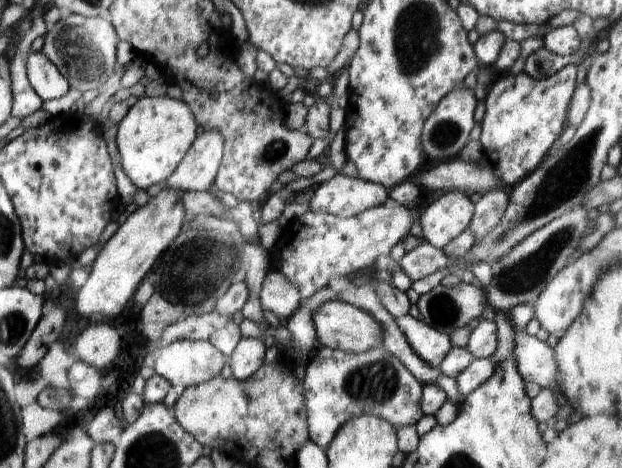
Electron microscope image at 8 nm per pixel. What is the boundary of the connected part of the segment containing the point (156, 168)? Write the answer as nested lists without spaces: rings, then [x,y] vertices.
[[[143,97],[128,110],[118,124],[116,144],[120,153],[120,165],[128,180],[138,189],[146,189],[158,180],[170,178],[181,165],[182,158],[193,147],[198,136],[198,124],[193,111],[182,99],[167,97]]]

